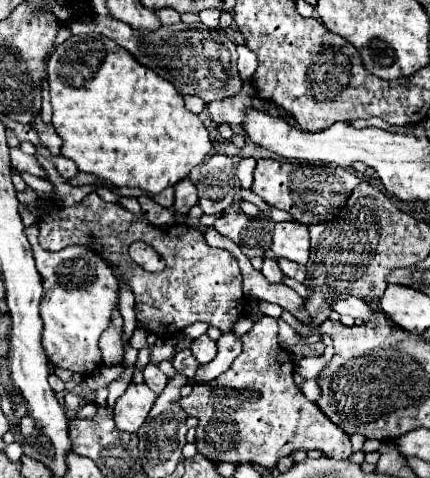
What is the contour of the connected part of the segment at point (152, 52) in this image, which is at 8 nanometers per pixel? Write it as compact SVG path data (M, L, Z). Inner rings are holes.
M85 17L85 19L73 19L71 31L77 35L95 31L105 37L111 37L113 41L117 41L117 45L133 53L133 57L137 57L139 63L153 69L167 81L171 81L183 95L197 95L203 101L211 103L213 99L231 97L241 89L235 43L225 29L207 29L205 33L205 27L201 23L187 25L179 21L173 25L173 29L169 29L169 25L163 25L155 33L141 35L133 33L129 25L111 17Z

